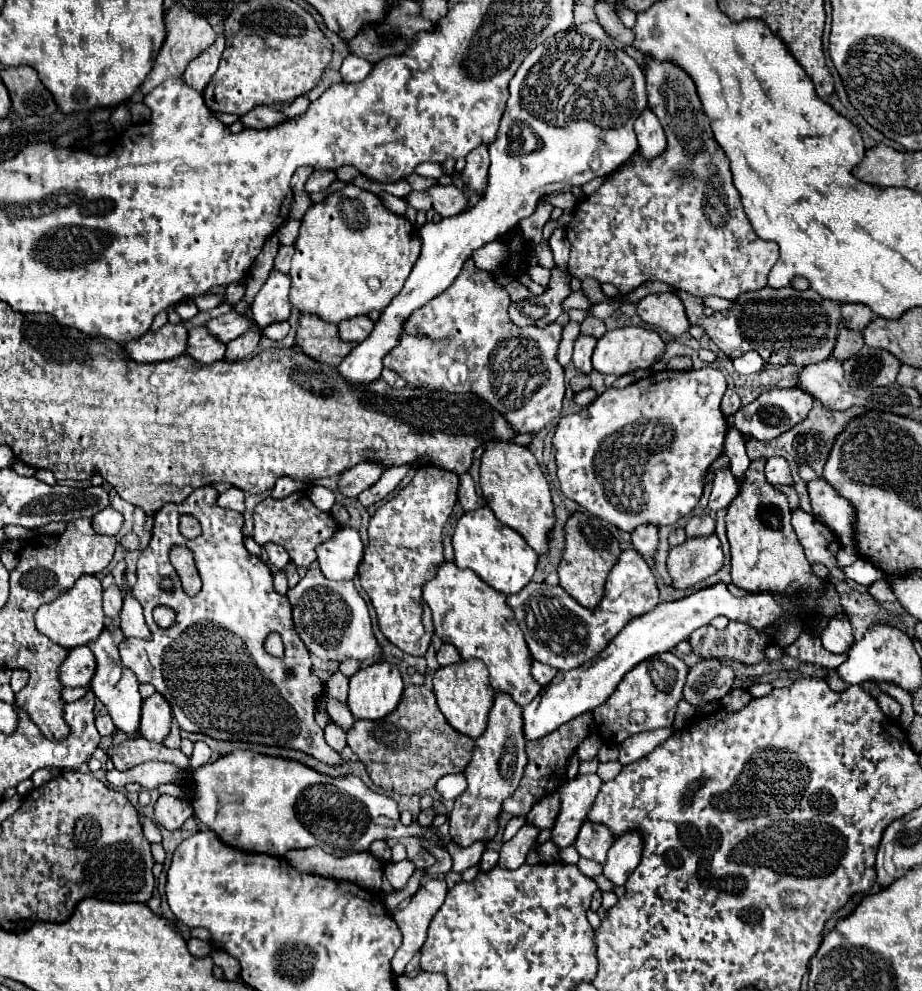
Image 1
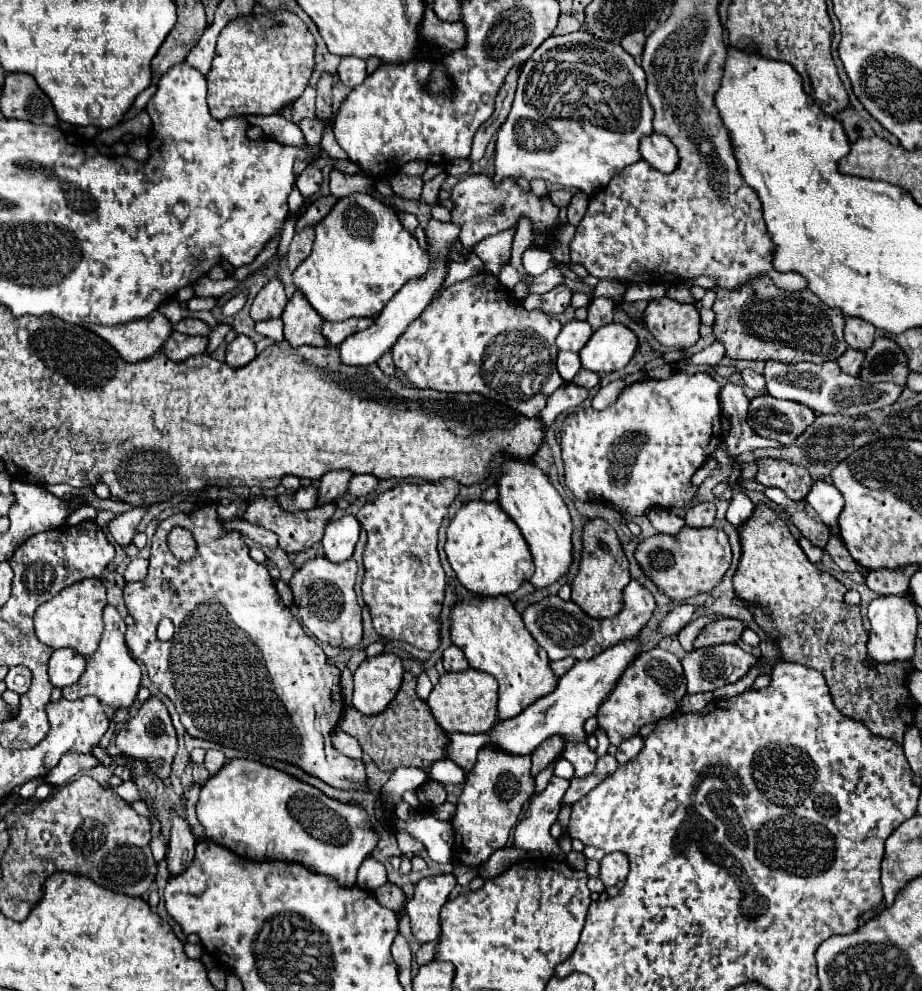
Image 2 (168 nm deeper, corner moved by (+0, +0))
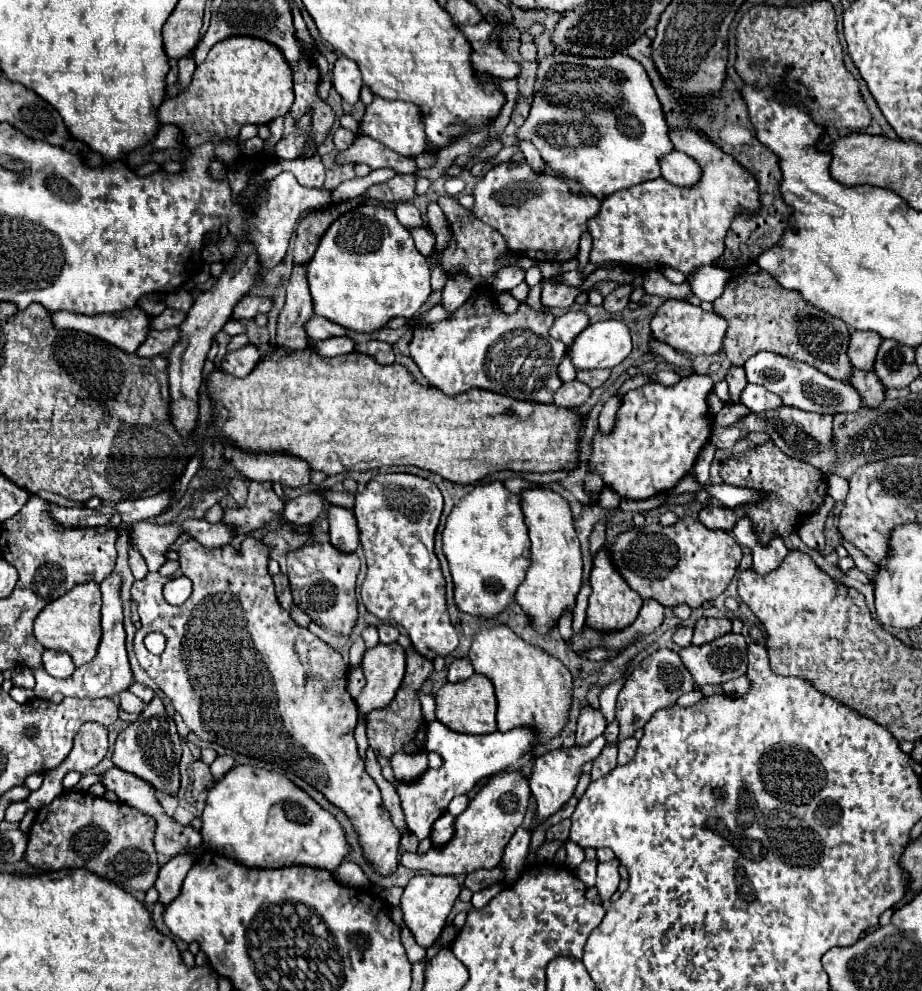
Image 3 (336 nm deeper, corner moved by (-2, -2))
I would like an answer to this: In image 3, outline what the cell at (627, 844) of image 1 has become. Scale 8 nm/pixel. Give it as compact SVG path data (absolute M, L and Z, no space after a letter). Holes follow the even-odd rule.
M616 858L612 862L600 862L598 864L596 888L598 888L598 892L600 892L600 896L602 896L604 902L608 902L610 896L618 890L618 884L620 884L618 866L620 866L620 862Z

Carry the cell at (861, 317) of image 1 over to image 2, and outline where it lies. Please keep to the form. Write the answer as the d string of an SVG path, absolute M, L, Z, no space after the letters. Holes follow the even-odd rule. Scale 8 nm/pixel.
M846 318L846 328L844 328L844 336L850 348L854 350L868 350L874 342L874 334L876 328L860 318Z

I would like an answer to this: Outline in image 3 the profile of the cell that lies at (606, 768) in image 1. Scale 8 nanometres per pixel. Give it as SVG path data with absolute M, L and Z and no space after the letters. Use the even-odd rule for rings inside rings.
M606 744L604 752L594 760L594 766L592 766L590 778L592 778L592 780L598 780L598 778L606 776L608 772L612 772L616 766L618 766L618 764L616 764L616 746Z

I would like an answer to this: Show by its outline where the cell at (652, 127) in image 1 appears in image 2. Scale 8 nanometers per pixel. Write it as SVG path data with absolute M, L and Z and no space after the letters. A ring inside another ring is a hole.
M654 132L650 136L644 136L640 142L640 152L642 152L642 158L652 168L656 168L664 174L670 174L678 168L678 162L680 162L678 150L664 134Z

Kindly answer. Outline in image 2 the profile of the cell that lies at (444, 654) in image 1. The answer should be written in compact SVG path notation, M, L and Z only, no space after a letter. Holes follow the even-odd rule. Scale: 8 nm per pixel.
M450 646L448 650L444 650L442 662L444 662L446 672L462 672L462 670L470 668L466 662L466 656L462 654L462 650L458 646Z

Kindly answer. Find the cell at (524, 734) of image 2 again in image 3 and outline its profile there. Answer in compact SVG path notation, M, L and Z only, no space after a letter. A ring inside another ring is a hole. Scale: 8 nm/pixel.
M432 720L428 724L428 732L426 732L426 748L434 750L442 756L442 768L426 770L424 776L418 778L416 782L412 782L412 784L398 782L398 786L396 786L408 828L420 840L428 838L434 820L446 812L446 808L454 796L466 794L480 780L506 770L508 766L516 764L522 756L530 754L536 736L538 734L530 726L524 726L524 728L518 726L508 732L496 730L486 736L468 736L468 734L458 734L458 732L446 728L438 720Z

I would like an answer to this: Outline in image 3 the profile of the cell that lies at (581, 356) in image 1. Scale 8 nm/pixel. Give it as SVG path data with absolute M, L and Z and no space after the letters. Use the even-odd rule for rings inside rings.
M570 310L566 314L562 314L560 318L556 318L554 326L552 326L552 336L556 340L562 340L566 346L570 346L576 336L588 326L588 316L582 310Z

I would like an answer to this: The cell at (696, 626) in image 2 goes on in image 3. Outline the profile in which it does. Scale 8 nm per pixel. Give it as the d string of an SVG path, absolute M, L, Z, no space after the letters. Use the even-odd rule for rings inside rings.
M688 626L678 628L676 634L674 634L674 644L678 644L680 648L690 646L692 644L692 628L688 628Z

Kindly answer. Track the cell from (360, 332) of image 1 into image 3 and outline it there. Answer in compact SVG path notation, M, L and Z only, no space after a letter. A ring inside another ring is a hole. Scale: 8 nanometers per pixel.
M312 316L312 320L306 324L306 332L312 340L330 340L336 336L346 336L348 330L340 328L340 324L332 324L330 320L324 320L322 316Z

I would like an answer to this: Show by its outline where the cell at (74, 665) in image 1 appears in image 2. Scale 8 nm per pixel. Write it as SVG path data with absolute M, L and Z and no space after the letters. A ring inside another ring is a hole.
M70 648L54 650L50 660L48 660L50 682L56 688L76 684L84 670L86 670L86 658L80 656L78 652L74 652L74 650L70 650Z

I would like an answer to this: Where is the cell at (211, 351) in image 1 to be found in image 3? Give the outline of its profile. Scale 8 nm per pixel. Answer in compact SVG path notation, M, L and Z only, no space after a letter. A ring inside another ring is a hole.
M170 328L170 330L164 330L164 332L150 332L148 334L148 340L138 348L138 356L144 356L144 358L154 358L154 356L160 356L160 354L168 354L174 344L180 340L180 330L178 328Z

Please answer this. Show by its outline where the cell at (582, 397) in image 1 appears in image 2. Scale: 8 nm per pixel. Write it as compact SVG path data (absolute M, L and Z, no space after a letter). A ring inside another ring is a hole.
M566 382L562 384L550 398L548 398L548 404L546 404L546 410L542 410L540 418L544 422L544 426L548 428L560 414L572 410L572 408L578 408L588 396L588 390L582 388L582 386L576 386L572 382Z

